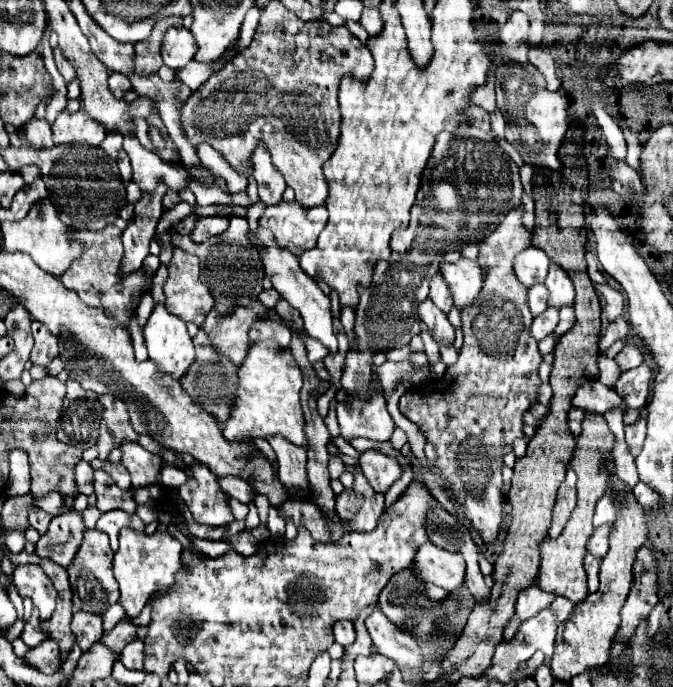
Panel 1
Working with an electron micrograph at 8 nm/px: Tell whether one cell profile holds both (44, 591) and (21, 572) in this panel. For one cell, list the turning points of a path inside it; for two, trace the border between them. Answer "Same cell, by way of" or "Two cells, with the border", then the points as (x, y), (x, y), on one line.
Same cell, by way of (32, 582)

